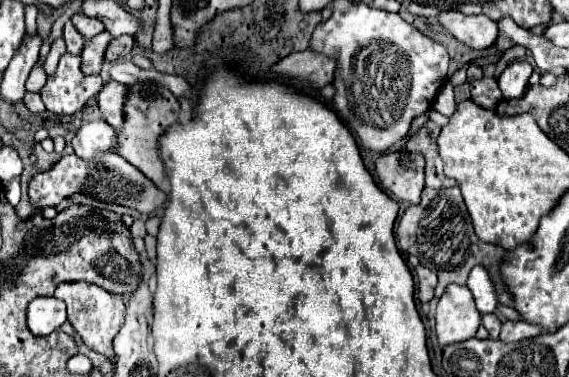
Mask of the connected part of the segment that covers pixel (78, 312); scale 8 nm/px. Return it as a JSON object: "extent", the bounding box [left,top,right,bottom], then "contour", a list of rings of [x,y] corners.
{"extent":[54,282,126,360],"contour":[[[62,282],[62,286],[56,286],[54,296],[66,302],[68,322],[78,332],[82,342],[90,350],[100,352],[100,354],[108,356],[110,360],[114,360],[112,340],[114,340],[114,336],[120,332],[120,328],[124,324],[124,314],[126,314],[124,298],[116,296],[116,294],[110,294],[104,288],[100,288],[96,284],[88,284],[88,282]]]}

